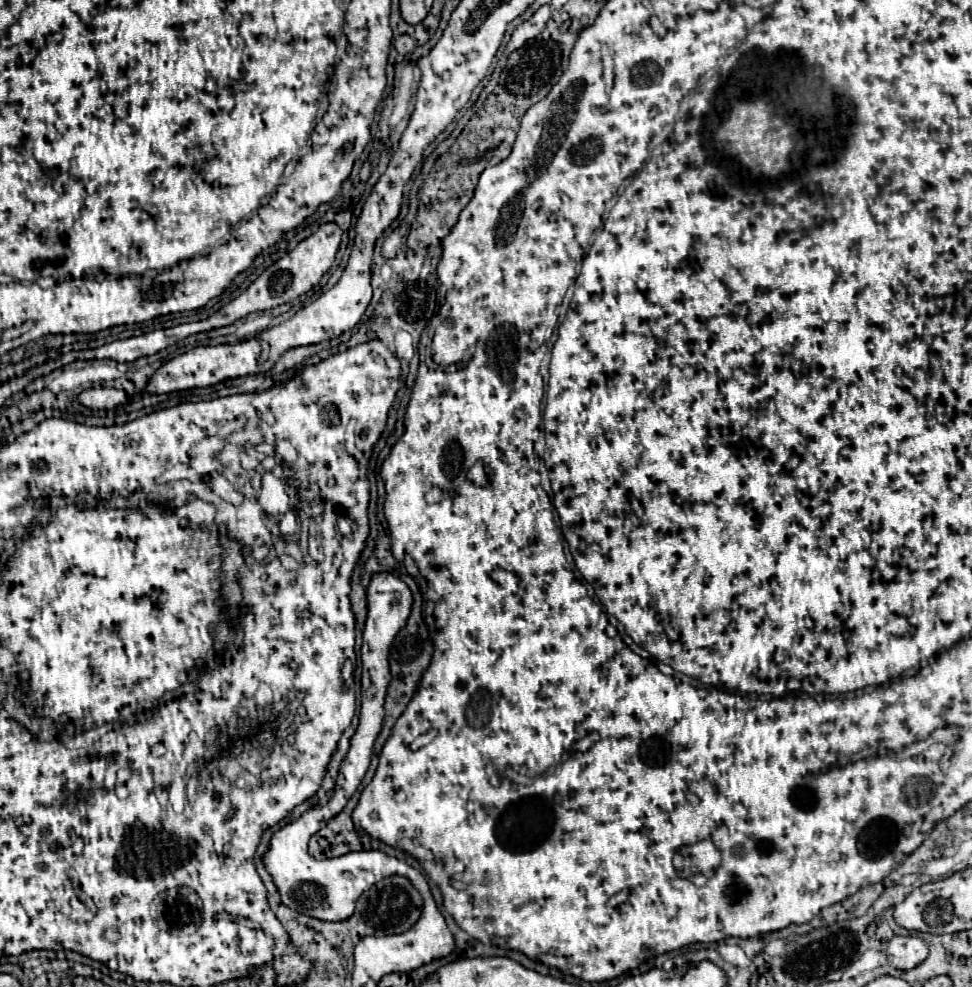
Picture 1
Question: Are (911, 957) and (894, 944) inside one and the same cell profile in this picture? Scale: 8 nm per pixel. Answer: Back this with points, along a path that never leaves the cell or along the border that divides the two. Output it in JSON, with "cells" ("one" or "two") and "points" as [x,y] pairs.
{"cells":"one","points":[[906,954]]}

